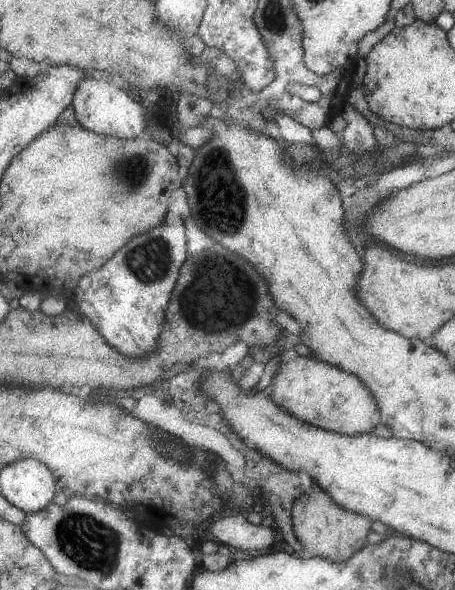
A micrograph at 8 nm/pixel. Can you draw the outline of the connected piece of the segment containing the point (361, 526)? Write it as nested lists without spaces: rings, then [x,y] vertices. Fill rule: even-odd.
[[[312,482],[311,493],[304,493],[295,503],[293,519],[295,535],[314,556],[341,561],[341,563],[349,561],[366,546],[367,535],[371,533],[373,527],[372,518],[341,507],[334,497],[323,491],[315,482]]]

